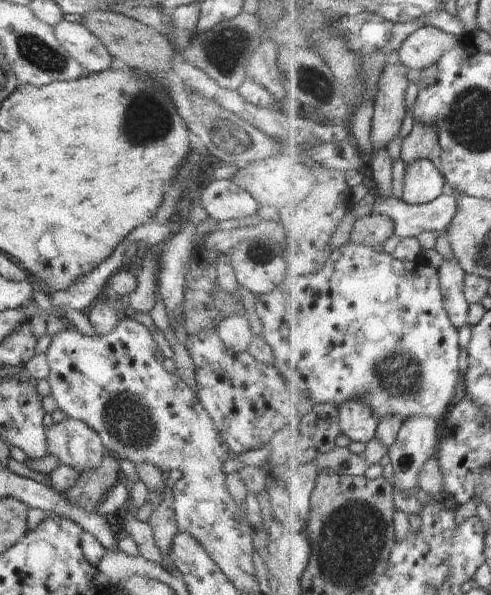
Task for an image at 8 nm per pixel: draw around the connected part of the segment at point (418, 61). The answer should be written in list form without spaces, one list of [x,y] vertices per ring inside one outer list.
[[[424,26],[405,41],[398,58],[418,74],[437,64],[461,39],[435,26]]]

